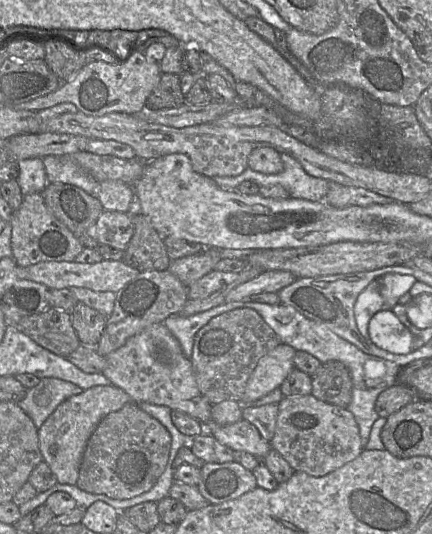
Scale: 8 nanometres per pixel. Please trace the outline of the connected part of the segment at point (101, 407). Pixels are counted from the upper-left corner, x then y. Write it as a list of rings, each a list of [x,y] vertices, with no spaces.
[[[94,386],[62,402],[38,430],[39,447],[60,484],[76,485],[88,440],[100,421],[109,413],[131,402],[129,395],[113,386]]]

